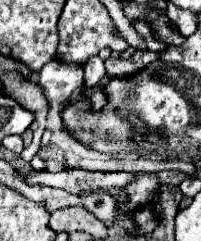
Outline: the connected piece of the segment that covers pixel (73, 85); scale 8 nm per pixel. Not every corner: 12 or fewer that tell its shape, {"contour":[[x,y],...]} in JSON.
{"contour":[[51,60],[39,70],[47,104],[83,86],[83,66]]}

